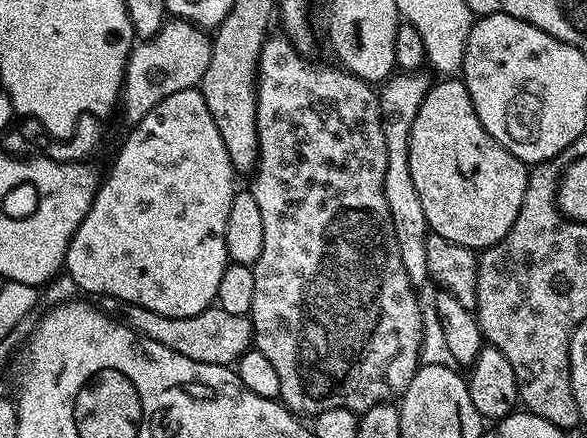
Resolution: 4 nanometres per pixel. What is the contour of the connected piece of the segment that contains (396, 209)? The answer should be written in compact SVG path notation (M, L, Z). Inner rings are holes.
M396 72L394 75L382 82L378 90L379 118L381 119L381 131L385 137L385 207L389 209L391 222L393 223L393 235L397 239L397 251L401 251L401 263L405 263L407 278L412 286L419 287L422 281L428 280L427 264L425 263L425 243L429 236L425 211L421 208L421 201L417 199L417 189L413 187L413 175L409 175L409 135L413 127L413 119L417 119L417 111L430 91L433 84L432 78L426 77L426 72L404 73Z

